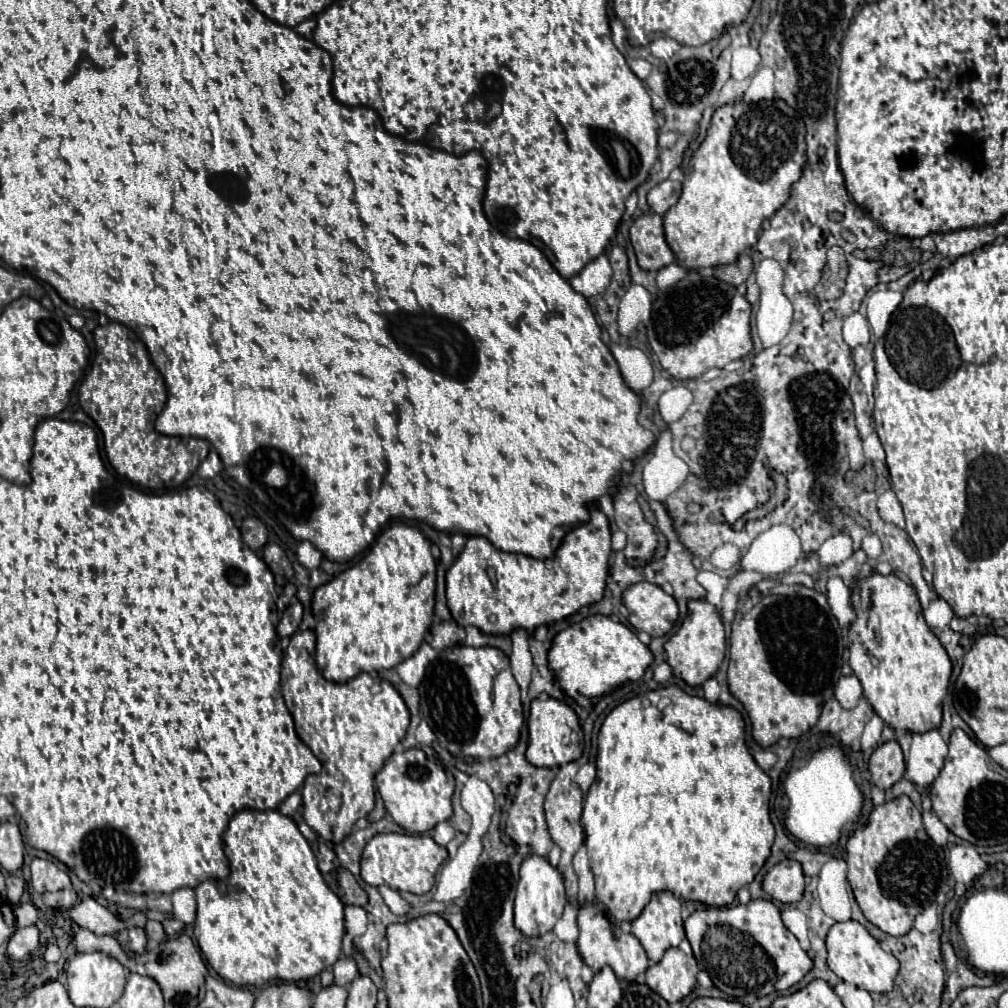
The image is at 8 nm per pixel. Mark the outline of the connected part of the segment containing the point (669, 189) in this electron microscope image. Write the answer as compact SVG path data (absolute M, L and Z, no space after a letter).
M665 179L663 183L655 185L655 187L647 193L647 203L649 203L649 207L651 207L655 213L665 215L665 211L677 203L679 195L681 195L681 181Z

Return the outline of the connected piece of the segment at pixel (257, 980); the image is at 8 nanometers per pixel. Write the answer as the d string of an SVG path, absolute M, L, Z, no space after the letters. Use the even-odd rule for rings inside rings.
M239 811L223 835L231 873L227 879L205 881L195 889L197 914L194 937L207 963L225 981L239 987L261 987L271 979L303 981L335 965L345 935L343 903L317 869L315 855L297 825L279 811Z

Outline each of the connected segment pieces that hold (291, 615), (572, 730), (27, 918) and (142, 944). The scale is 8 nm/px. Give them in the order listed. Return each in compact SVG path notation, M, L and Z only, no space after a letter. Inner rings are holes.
M299 602L289 606L277 625L277 633L281 637L291 637L299 629L299 622L303 617L303 607ZM297 617L297 619L295 619Z
M553 697L541 701L535 699L531 703L529 713L529 747L527 747L527 761L535 767L555 767L561 763L571 763L581 757L583 751L583 731L579 725L577 713L563 701Z
M21 903L15 909L15 919L17 919L17 927L35 925L37 919L39 919L39 911L37 911L37 907L33 903Z
M133 927L129 929L129 937L127 937L127 949L133 953L145 953L147 947L147 935L143 929Z

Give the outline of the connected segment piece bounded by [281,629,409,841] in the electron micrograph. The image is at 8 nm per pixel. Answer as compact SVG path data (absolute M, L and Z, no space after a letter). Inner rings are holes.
M297 631L291 637L291 643L285 651L283 663L281 663L281 693L287 703L289 713L295 721L295 731L301 737L301 741L313 751L313 755L321 761L323 769L319 775L309 775L305 779L305 785L301 789L303 795L303 817L309 827L315 829L319 837L325 841L333 841L335 833L347 833L353 829L355 821L359 817L365 817L373 805L375 805L375 789L373 779L375 773L383 767L383 763L391 757L395 745L403 739L407 727L409 727L409 709L403 705L403 699L399 693L395 693L395 687L389 681L383 681L377 677L371 677L367 673L361 673L349 683L331 683L327 681L316 667L315 653L316 635L313 631Z

